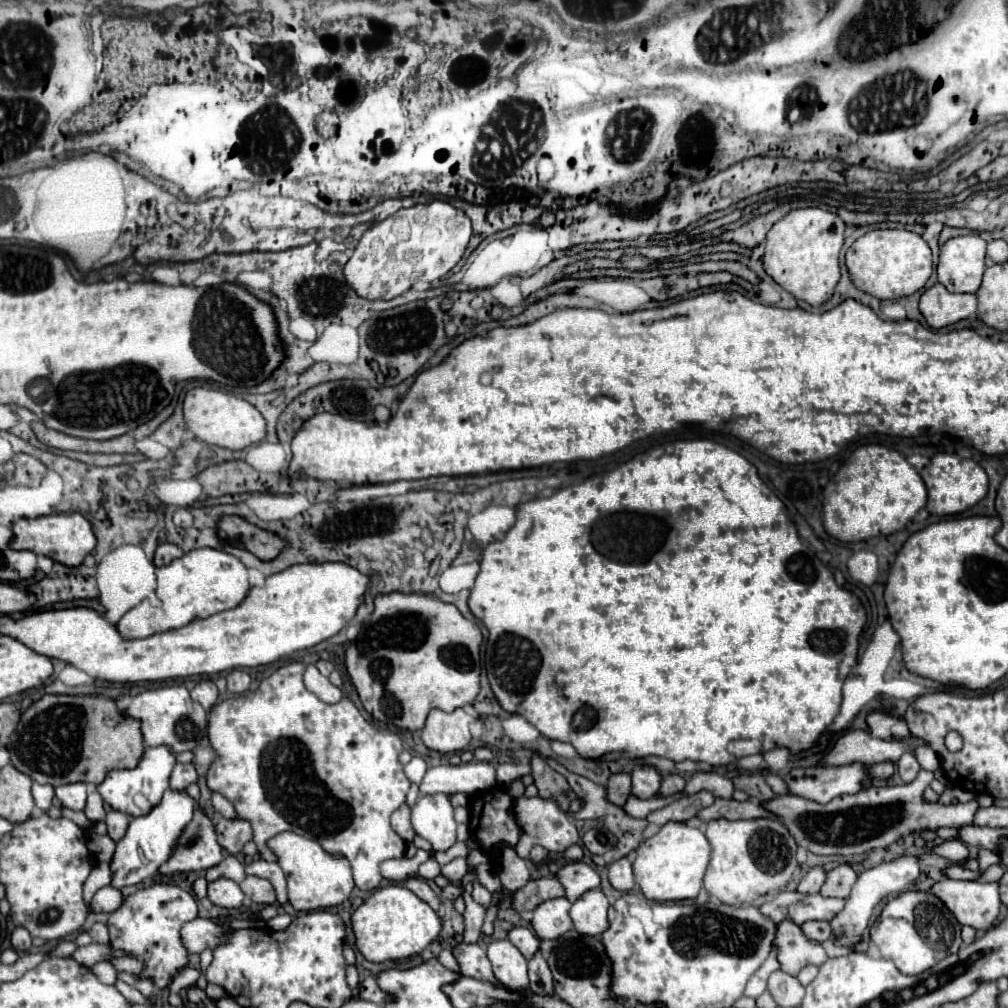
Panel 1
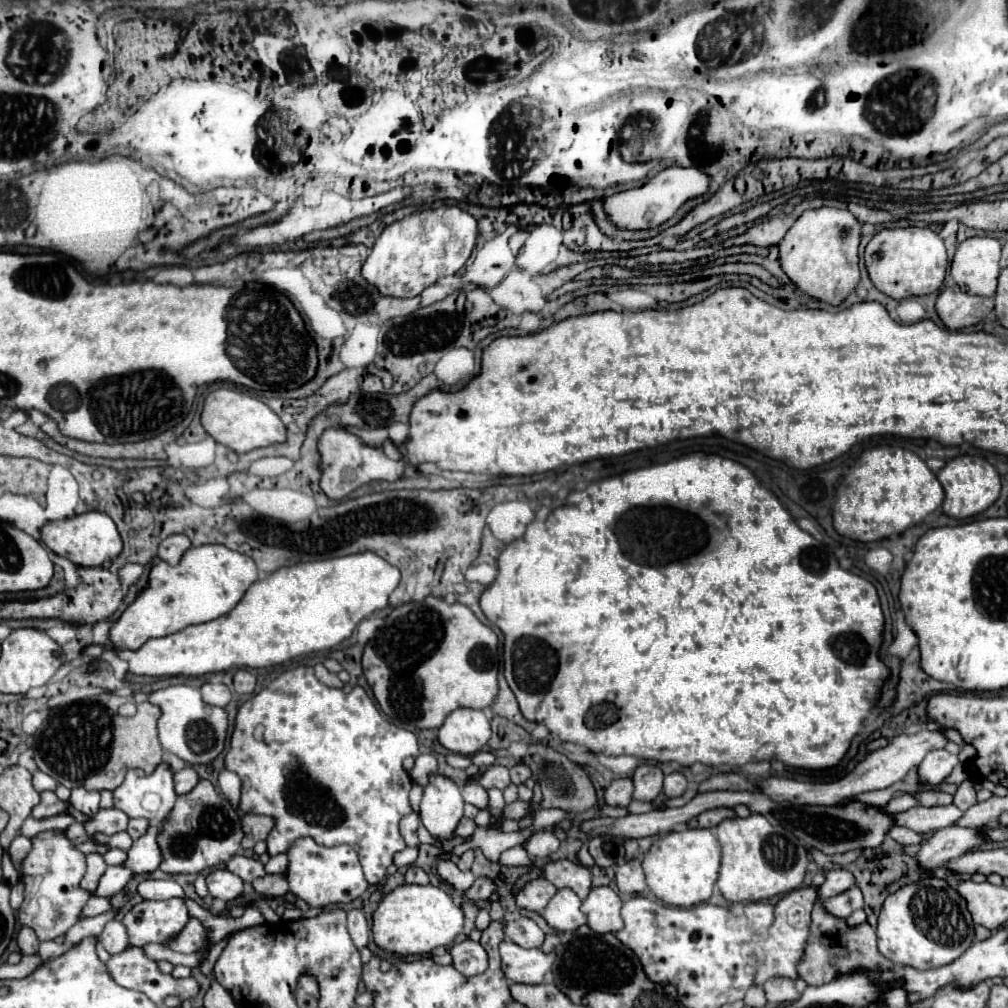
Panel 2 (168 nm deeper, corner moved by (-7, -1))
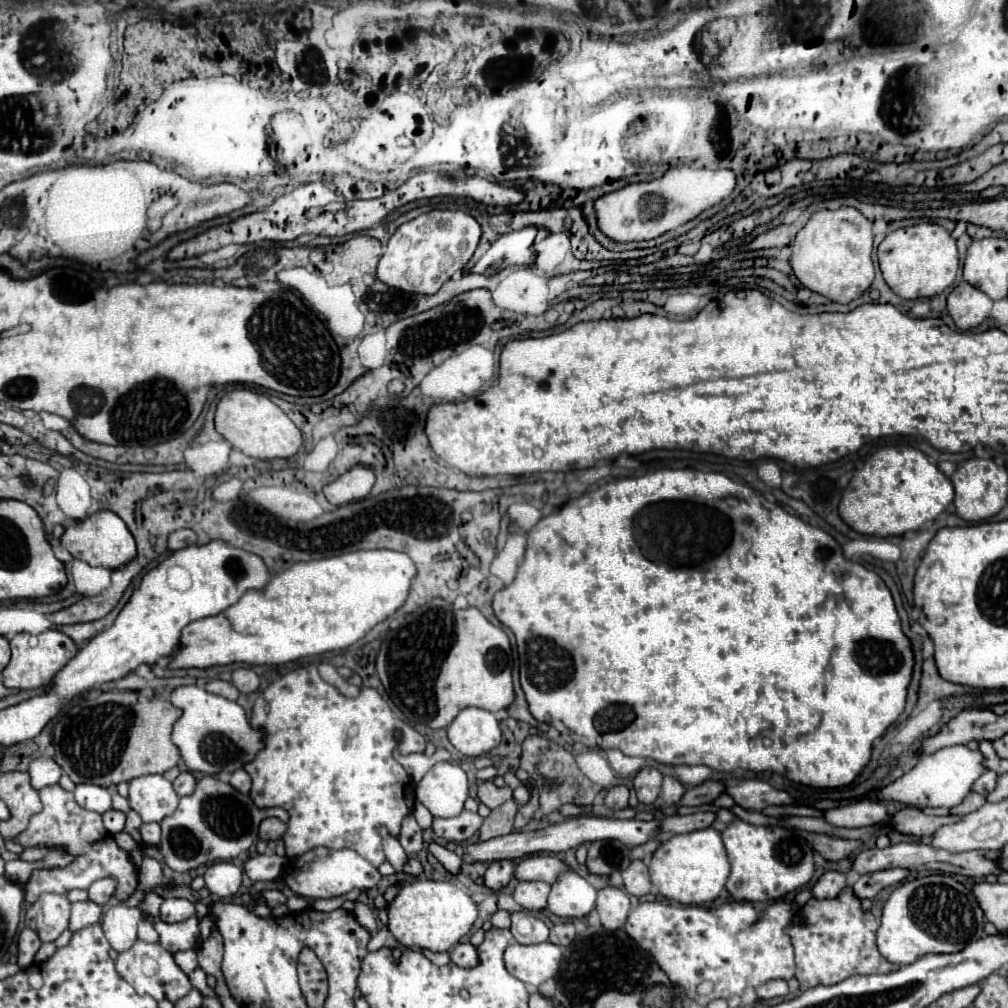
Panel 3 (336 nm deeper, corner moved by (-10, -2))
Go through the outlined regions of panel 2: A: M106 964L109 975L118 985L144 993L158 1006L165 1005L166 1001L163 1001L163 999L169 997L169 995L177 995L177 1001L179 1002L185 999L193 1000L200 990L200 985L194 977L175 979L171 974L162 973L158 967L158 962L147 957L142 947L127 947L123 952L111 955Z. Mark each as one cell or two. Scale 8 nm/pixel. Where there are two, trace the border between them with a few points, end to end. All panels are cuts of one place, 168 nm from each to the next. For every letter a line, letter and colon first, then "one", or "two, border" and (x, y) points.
A: one

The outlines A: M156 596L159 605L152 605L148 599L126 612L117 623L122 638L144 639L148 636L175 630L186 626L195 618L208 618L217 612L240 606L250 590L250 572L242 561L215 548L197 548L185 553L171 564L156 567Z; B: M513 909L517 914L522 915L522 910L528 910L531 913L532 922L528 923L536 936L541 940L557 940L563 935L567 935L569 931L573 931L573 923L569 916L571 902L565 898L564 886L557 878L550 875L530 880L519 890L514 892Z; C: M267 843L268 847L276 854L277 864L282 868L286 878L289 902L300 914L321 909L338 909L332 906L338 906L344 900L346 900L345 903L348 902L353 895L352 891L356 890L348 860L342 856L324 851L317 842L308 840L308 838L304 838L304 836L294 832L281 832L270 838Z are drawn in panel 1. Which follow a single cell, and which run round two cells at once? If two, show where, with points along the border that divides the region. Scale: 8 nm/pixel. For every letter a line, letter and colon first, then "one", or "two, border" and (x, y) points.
A: one
B: two, border (564, 897), (546, 899), (531, 913)
C: one

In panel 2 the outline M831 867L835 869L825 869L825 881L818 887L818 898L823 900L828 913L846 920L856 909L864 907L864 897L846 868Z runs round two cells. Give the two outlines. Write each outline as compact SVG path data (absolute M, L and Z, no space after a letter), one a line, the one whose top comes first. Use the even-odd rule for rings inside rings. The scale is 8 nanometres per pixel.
M831 866L831 871L825 869L825 881L820 887L818 887L818 898L827 900L830 897L835 897L847 889L855 886L855 879L853 875L844 867Z
M857 884L838 896L823 900L824 909L832 916L847 919L856 909L864 907L864 897Z

